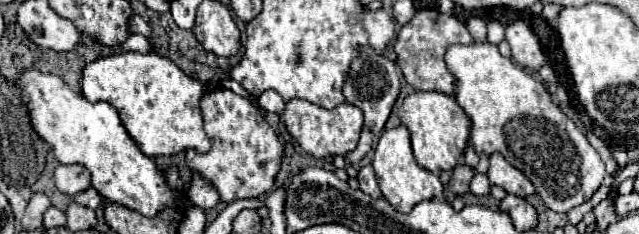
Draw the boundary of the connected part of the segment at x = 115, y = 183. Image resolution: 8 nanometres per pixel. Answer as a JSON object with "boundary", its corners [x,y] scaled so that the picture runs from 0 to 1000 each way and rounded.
{"boundary":[[[38,295],[28,380],[44,415],[44,483],[53,560],[85,637],[91,697],[119,697],[141,731],[144,799],[169,859],[188,868],[228,927],[241,927],[260,868],[275,868],[279,833],[260,816],[254,731],[232,679],[194,551],[172,440],[141,440],[116,397],[91,321]]]}

